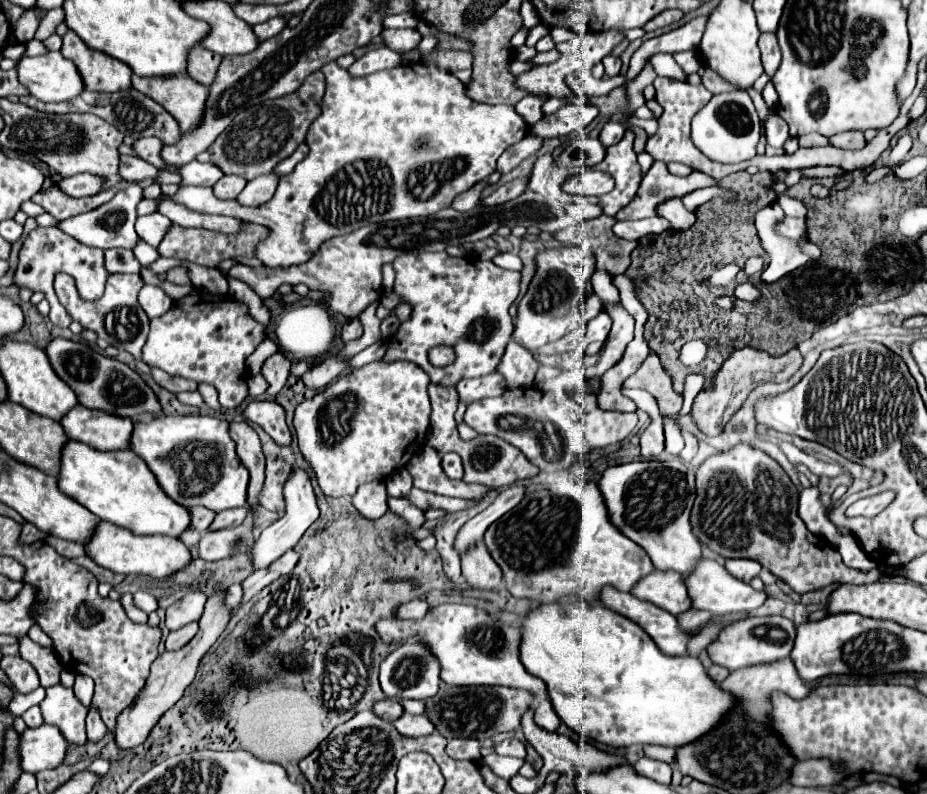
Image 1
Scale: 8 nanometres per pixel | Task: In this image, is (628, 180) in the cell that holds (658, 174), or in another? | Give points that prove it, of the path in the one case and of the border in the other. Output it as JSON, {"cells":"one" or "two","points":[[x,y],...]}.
{"cells":"two","points":[[614,217],[619,210],[625,208],[635,198],[643,176]]}

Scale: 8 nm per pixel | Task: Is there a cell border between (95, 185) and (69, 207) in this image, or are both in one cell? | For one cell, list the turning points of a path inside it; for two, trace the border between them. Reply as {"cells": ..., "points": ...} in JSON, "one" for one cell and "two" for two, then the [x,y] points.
{"cells":"two","points":[[55,184],[58,186],[58,191],[63,191],[67,196],[71,196],[74,199],[85,199],[102,191]]}

